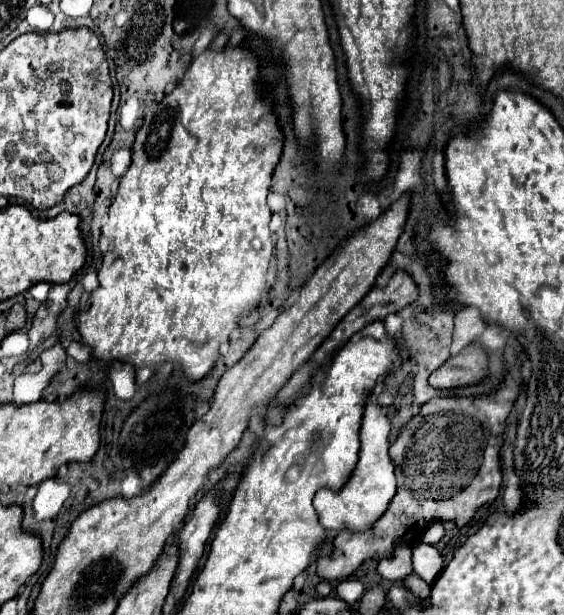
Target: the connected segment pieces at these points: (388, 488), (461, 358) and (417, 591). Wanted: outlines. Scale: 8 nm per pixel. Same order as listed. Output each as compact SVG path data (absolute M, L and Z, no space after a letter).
M368 397L364 405L362 415L362 427L360 427L360 451L358 451L358 463L354 467L354 473L348 477L348 481L336 491L330 487L322 487L314 495L314 509L318 513L318 521L328 531L364 531L368 529L388 507L390 499L396 493L396 477L394 477L394 465L388 457L388 433L390 433L390 421L382 413L382 407Z
M468 345L456 357L450 357L446 365L438 367L430 377L428 383L436 389L450 389L462 387L480 381L486 375L488 355L480 345Z
M408 575L406 579L404 579L404 585L416 595L416 597L420 597L420 599L426 599L426 597L430 597L430 585L426 583L426 581L422 581L418 575Z

